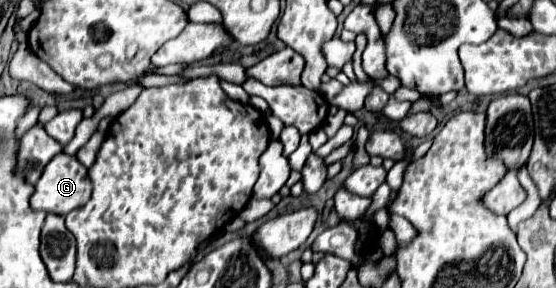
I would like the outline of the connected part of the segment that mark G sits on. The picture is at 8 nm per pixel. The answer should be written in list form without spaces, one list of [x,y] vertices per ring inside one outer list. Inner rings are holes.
[[[59,153],[53,157],[53,161],[45,167],[41,179],[35,185],[35,193],[31,197],[31,207],[37,211],[47,211],[47,213],[57,213],[57,215],[67,215],[69,211],[85,205],[91,197],[91,181],[87,177],[87,167],[79,163],[75,155]]]

